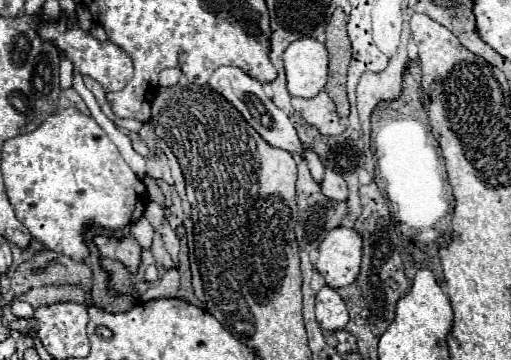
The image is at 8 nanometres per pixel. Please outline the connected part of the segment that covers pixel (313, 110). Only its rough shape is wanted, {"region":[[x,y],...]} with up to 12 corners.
{"region":[[326,90],[292,98],[308,124],[326,136],[346,130]]}

